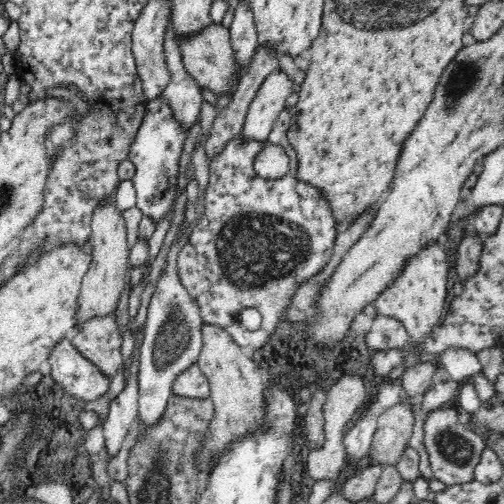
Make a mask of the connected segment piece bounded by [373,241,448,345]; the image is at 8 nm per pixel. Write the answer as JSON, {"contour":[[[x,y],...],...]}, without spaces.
{"contour":[[[437,242],[428,243],[420,252],[411,256],[401,268],[391,285],[377,296],[373,305],[378,315],[394,317],[404,324],[409,333],[407,344],[417,345],[434,332],[442,318],[442,308],[446,302],[446,281],[448,280],[448,260],[444,248]]]}

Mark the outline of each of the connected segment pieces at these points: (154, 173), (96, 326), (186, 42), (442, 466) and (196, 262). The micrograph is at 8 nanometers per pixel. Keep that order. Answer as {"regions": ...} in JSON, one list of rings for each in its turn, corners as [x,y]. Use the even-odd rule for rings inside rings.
{"regions":[[[[162,96],[147,103],[145,118],[134,136],[134,142],[130,144],[127,159],[134,163],[136,169],[130,178],[136,190],[136,207],[141,210],[142,216],[154,219],[154,223],[174,210],[179,160],[186,137],[185,128],[174,119],[172,109]]],[[[112,311],[101,317],[88,319],[71,339],[71,343],[110,379],[123,363],[122,332],[118,328],[118,314]]],[[[210,24],[202,28],[200,32],[180,38],[178,48],[186,68],[186,71],[197,81],[202,89],[208,89],[215,95],[222,96],[228,92],[235,92],[239,82],[235,82],[236,74],[239,72],[237,55],[230,43],[229,29],[221,24]]],[[[454,408],[436,409],[429,412],[423,426],[424,446],[430,466],[436,479],[450,485],[470,482],[475,478],[474,471],[488,441],[484,435],[470,425],[462,424],[458,411]]],[[[296,93],[286,98],[286,107],[266,140],[284,147],[290,165],[288,174],[278,180],[258,176],[253,167],[254,157],[261,151],[264,141],[242,139],[240,135],[236,135],[209,160],[209,181],[204,195],[204,214],[197,224],[191,225],[189,241],[177,256],[180,280],[188,289],[190,297],[198,303],[202,322],[226,329],[226,333],[230,333],[232,339],[249,352],[268,342],[277,324],[283,318],[286,308],[290,306],[294,291],[327,265],[338,233],[334,213],[324,193],[296,177],[298,172],[296,149],[290,145],[287,137],[292,123],[290,108],[296,102]],[[245,308],[256,308],[260,312],[262,325],[257,330],[248,331],[242,326],[240,314]]]]}

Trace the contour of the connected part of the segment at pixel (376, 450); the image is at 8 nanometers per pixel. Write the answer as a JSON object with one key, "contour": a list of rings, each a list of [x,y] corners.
{"contour":[[[398,403],[384,410],[376,420],[376,430],[366,464],[396,466],[412,436],[414,412],[410,403]]]}

